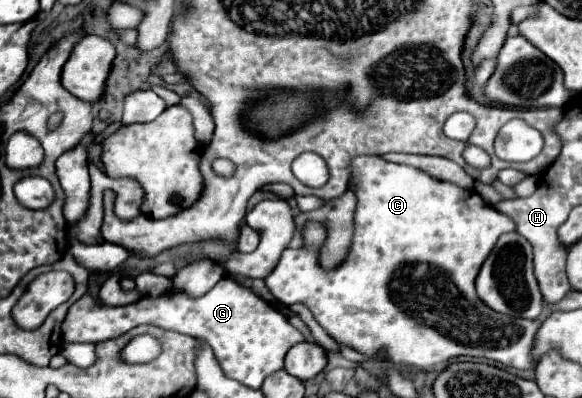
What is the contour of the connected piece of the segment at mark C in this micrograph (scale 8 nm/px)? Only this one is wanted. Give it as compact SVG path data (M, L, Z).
M357 156L353 160L353 178L357 184L355 196L357 196L357 210L355 210L355 234L353 234L353 244L349 250L349 256L345 258L345 262L335 268L335 270L321 270L319 262L317 262L317 250L325 240L325 228L317 222L311 222L303 228L303 236L305 236L305 246L299 250L291 250L287 248L279 260L279 264L275 266L275 270L265 278L267 288L271 290L271 294L275 296L275 300L279 300L285 306L291 306L295 302L307 304L309 310L313 312L315 320L343 346L349 346L369 358L375 356L385 356L387 362L391 364L409 364L409 366L417 366L421 370L431 370L435 364L447 362L455 356L475 356L475 358L489 358L495 362L501 362L505 366L511 366L515 370L535 370L537 366L537 358L533 358L533 346L535 346L535 334L541 326L539 320L525 320L525 318L511 318L511 316L503 316L491 308L487 308L475 294L475 276L479 274L481 264L485 262L485 258L489 256L489 252L493 250L497 238L503 232L513 232L515 230L515 222L509 220L509 216L505 216L503 212L499 212L495 206L491 206L489 202L485 202L475 190L465 190L457 184L451 182L441 182L433 176L429 176L423 170L417 170L413 166L405 166L405 164L393 164L393 162L385 162L379 156Z

